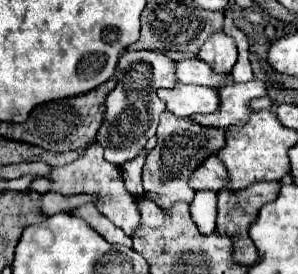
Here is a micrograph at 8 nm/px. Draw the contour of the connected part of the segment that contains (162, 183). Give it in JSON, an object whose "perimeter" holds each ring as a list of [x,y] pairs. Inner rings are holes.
{"perimeter":[[[163,112],[157,128],[157,144],[147,154],[143,166],[143,186],[145,194],[155,200],[155,204],[163,210],[173,208],[177,202],[193,202],[195,190],[189,188],[189,176],[201,166],[203,160],[217,154],[225,146],[225,130],[209,128],[193,122],[191,118],[177,118],[171,112]]]}

